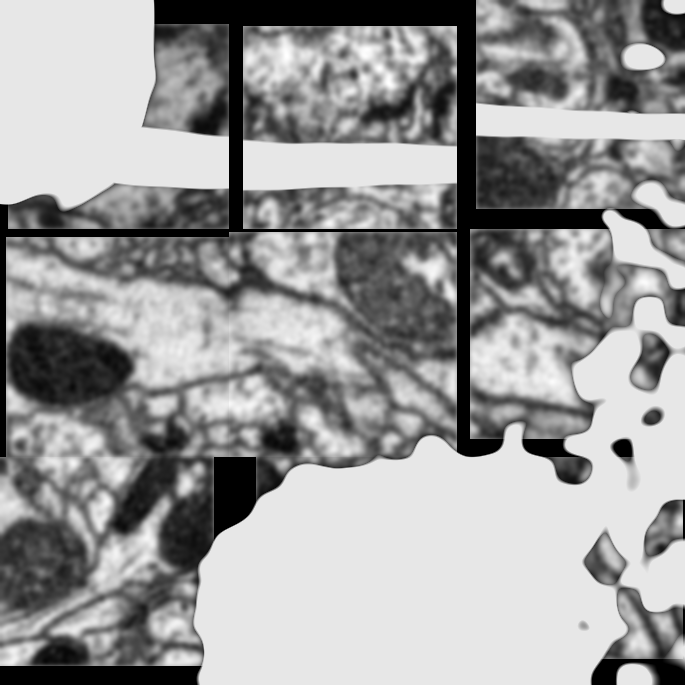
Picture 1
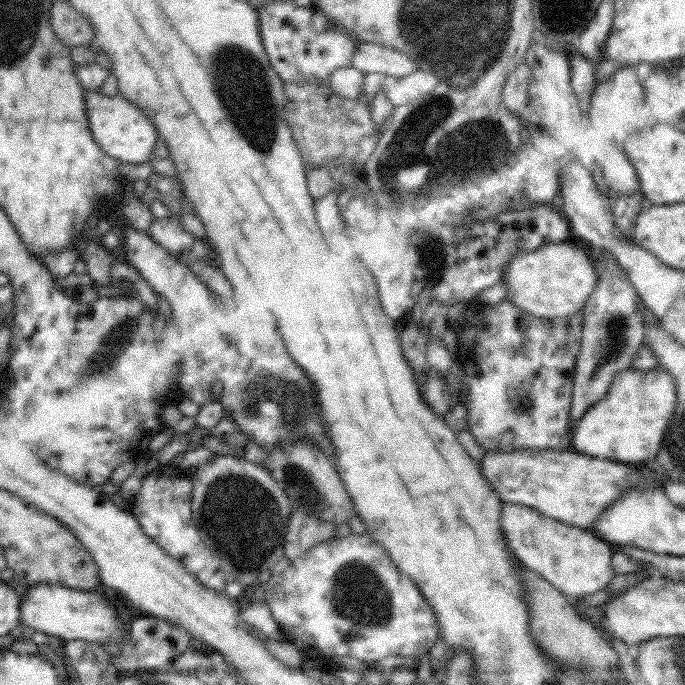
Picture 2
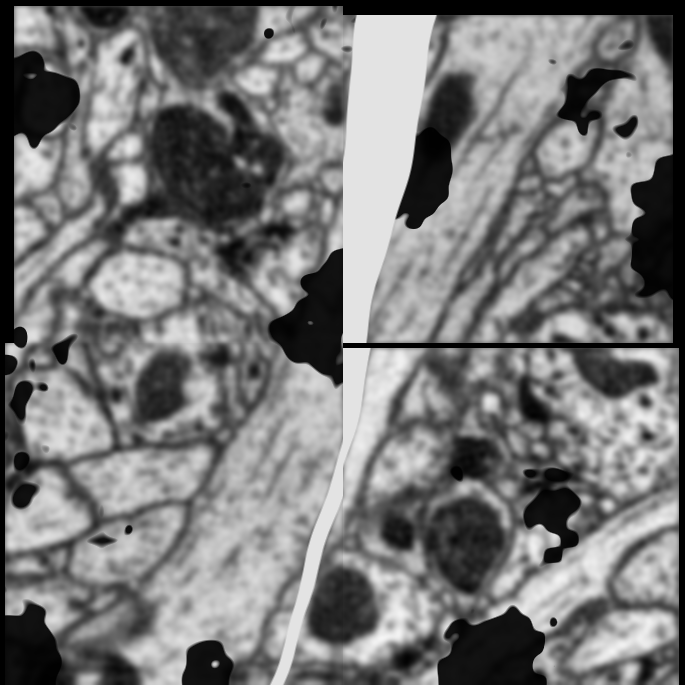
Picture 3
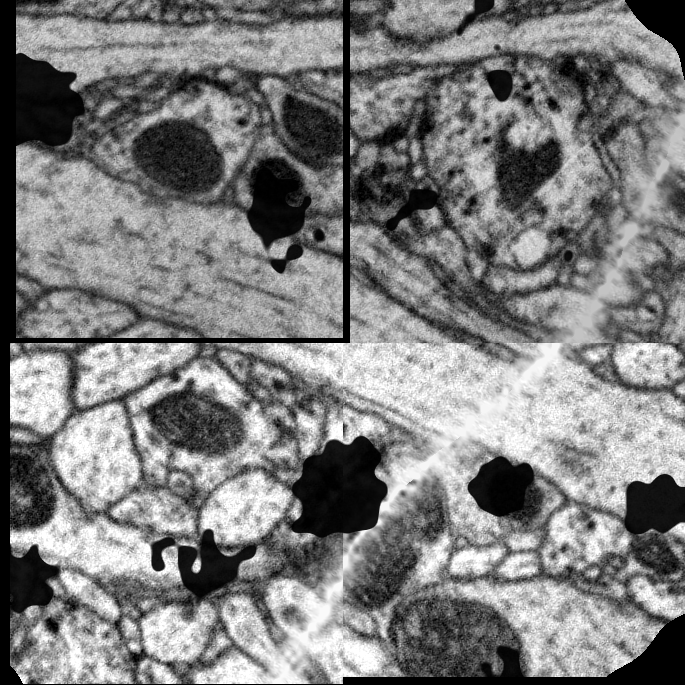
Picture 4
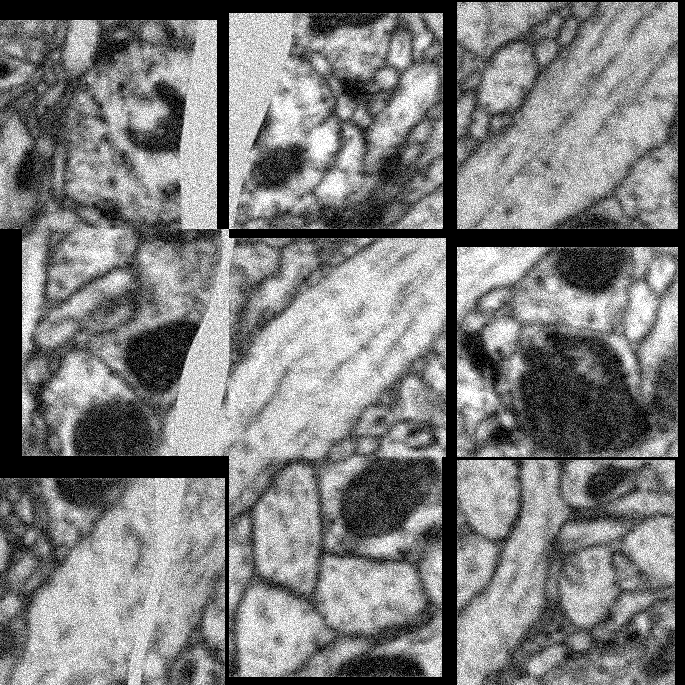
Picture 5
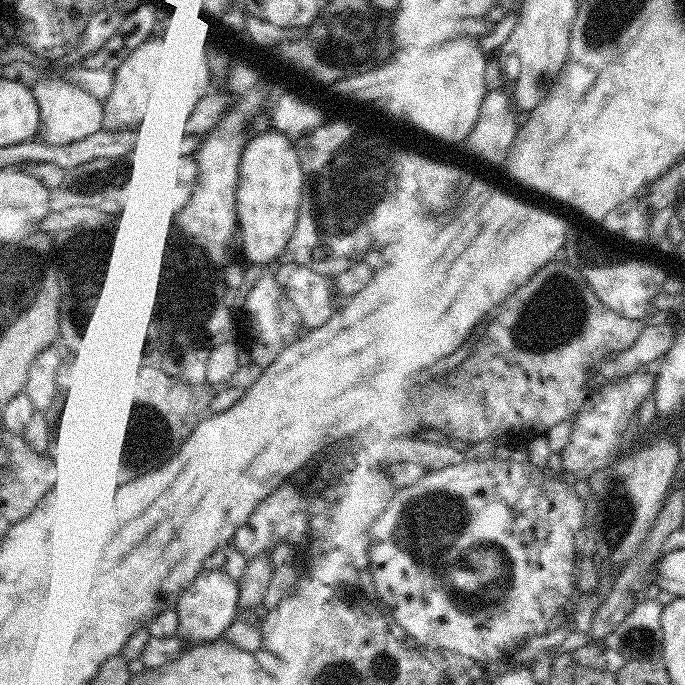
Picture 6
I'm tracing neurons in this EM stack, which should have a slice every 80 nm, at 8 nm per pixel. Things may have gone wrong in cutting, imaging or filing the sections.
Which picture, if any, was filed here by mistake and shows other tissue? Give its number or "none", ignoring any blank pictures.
none

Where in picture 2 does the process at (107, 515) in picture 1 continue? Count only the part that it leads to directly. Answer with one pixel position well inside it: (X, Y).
(400, 90)

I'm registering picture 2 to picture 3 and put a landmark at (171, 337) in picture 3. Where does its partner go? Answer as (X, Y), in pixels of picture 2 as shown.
(513, 333)

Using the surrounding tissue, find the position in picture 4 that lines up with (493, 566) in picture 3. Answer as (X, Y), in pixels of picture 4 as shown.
(319, 98)

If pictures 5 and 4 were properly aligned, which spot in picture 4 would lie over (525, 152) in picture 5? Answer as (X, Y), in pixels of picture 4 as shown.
(585, 409)

